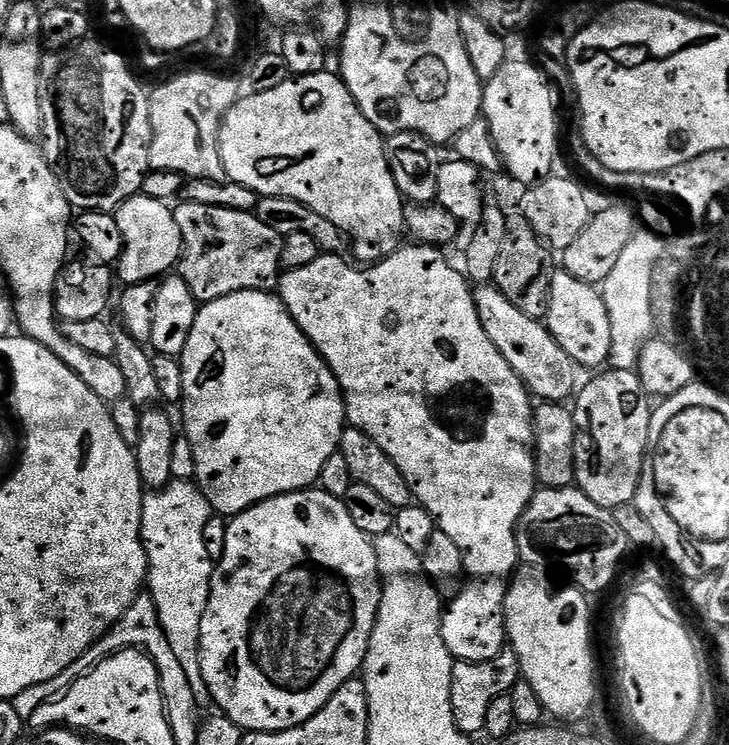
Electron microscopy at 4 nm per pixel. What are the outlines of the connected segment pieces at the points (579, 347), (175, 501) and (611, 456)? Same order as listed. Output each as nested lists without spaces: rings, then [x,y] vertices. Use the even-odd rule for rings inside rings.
[[[557,270],[547,281],[548,314],[546,323],[550,334],[570,354],[573,364],[584,368],[596,368],[608,364],[611,348],[610,315],[607,314],[606,302],[601,296],[601,289],[594,284],[587,284],[574,274]]]
[[[173,480],[165,488],[149,491],[144,497],[142,506],[142,530],[144,549],[148,555],[147,591],[152,591],[151,607],[158,610],[158,622],[162,622],[162,630],[166,634],[166,642],[170,642],[170,650],[178,657],[186,678],[190,678],[190,687],[194,689],[194,702],[197,709],[211,709],[212,695],[202,678],[202,662],[200,661],[200,631],[202,630],[202,614],[206,614],[206,606],[210,598],[212,585],[212,569],[214,560],[208,557],[208,544],[204,541],[204,531],[208,528],[208,519],[214,513],[203,492],[191,480]]]
[[[604,371],[596,374],[601,376],[594,377],[584,389],[579,389],[580,397],[578,392],[572,408],[576,427],[575,483],[590,502],[613,510],[635,501],[644,455],[648,452],[654,404],[635,371]]]

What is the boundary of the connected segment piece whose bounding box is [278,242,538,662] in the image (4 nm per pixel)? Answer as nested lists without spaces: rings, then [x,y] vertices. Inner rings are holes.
[[[415,242],[409,243],[407,246],[400,247],[393,256],[388,256],[384,260],[373,263],[371,266],[360,268],[348,268],[348,264],[343,260],[343,255],[340,254],[322,254],[314,262],[310,262],[310,266],[302,266],[298,270],[287,270],[281,275],[278,285],[278,295],[280,301],[286,306],[286,310],[294,318],[294,322],[302,330],[302,334],[306,334],[306,338],[316,347],[316,353],[328,363],[328,369],[334,374],[334,378],[340,387],[340,393],[344,396],[344,415],[347,423],[353,428],[362,430],[371,440],[378,442],[378,446],[382,446],[382,450],[394,462],[394,466],[398,466],[398,470],[402,470],[402,478],[406,478],[406,482],[410,486],[415,503],[426,509],[431,516],[436,519],[436,527],[439,531],[450,534],[450,538],[454,538],[454,542],[460,547],[462,554],[462,562],[464,563],[464,571],[473,580],[463,585],[460,591],[455,596],[451,597],[452,604],[443,609],[442,619],[440,621],[440,629],[442,630],[442,642],[446,642],[446,650],[450,650],[453,661],[469,660],[470,662],[486,662],[490,658],[494,658],[499,652],[505,651],[506,648],[506,629],[504,626],[504,596],[508,592],[509,581],[505,578],[511,577],[517,571],[518,561],[520,560],[520,551],[516,545],[516,524],[520,520],[520,516],[526,510],[526,506],[532,500],[533,494],[538,490],[538,481],[536,479],[536,458],[533,452],[532,442],[532,414],[534,411],[534,400],[530,395],[524,383],[518,378],[518,374],[514,374],[514,370],[510,370],[510,362],[506,362],[506,358],[502,358],[502,354],[498,354],[498,350],[494,346],[494,342],[490,342],[490,338],[486,338],[486,330],[482,330],[482,322],[478,322],[478,310],[474,306],[474,298],[472,297],[473,289],[470,287],[469,281],[466,279],[465,273],[459,267],[456,268],[443,256],[444,252],[439,247],[428,247],[425,244]]]

